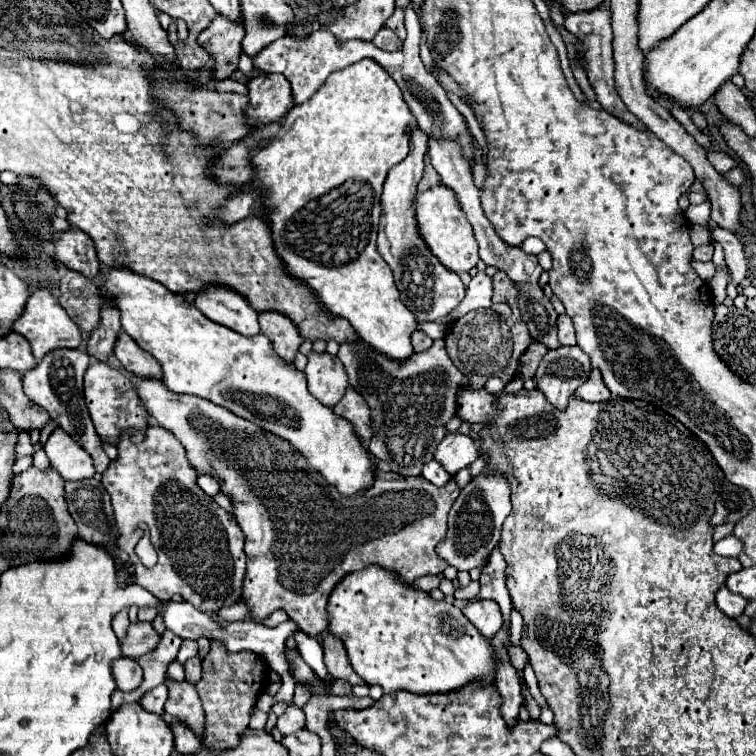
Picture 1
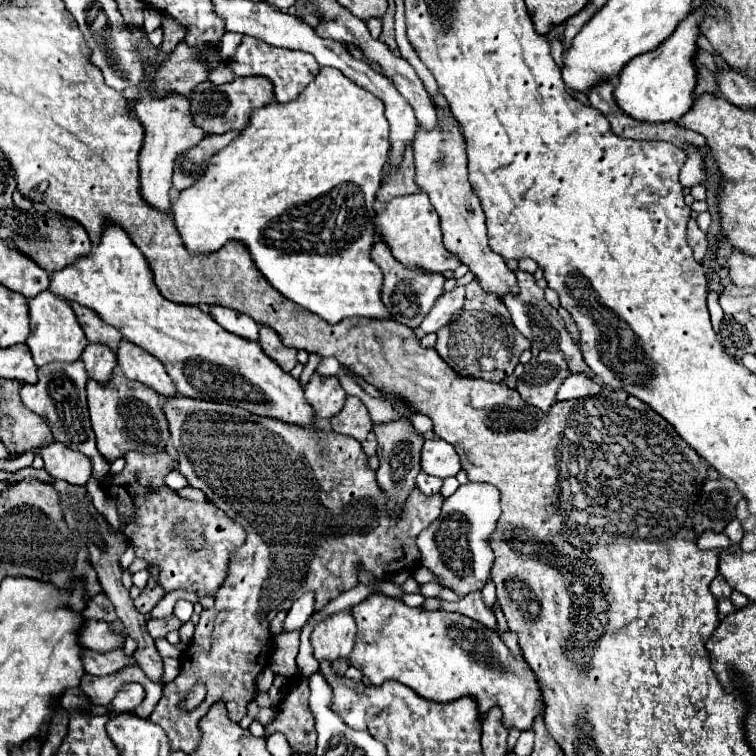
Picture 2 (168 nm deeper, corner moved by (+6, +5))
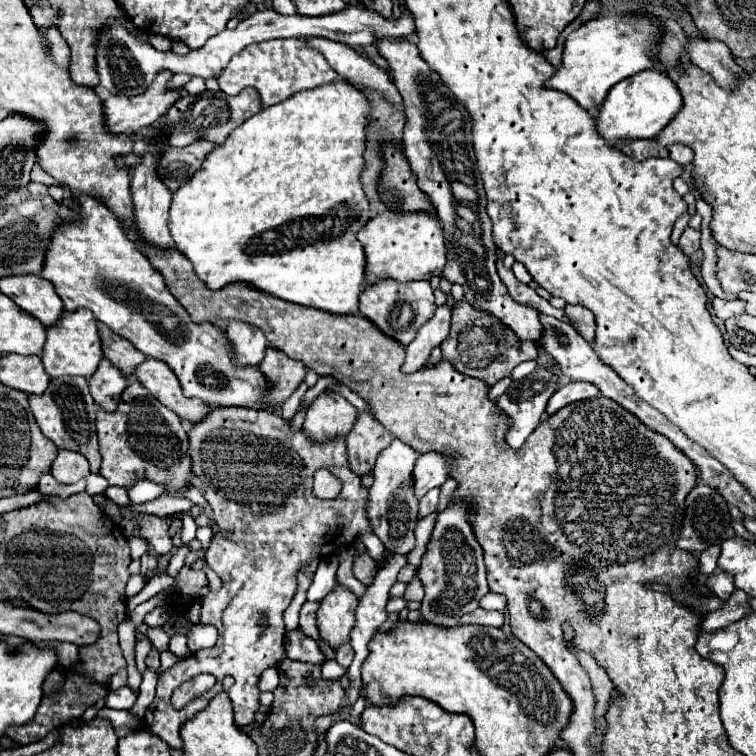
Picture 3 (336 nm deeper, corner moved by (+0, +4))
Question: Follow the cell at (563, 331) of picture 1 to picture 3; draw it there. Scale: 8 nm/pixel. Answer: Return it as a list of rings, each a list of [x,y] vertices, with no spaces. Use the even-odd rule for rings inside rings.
[[[566,304],[564,312],[570,318],[570,322],[576,328],[576,332],[580,336],[584,336],[592,344],[594,342],[594,314],[590,314],[582,306],[570,306],[570,304]]]

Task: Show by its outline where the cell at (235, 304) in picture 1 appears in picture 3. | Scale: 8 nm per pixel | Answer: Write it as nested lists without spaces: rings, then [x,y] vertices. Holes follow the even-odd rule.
[[[230,320],[226,326],[226,334],[236,350],[236,364],[254,366],[262,362],[268,340],[262,330],[254,324],[246,324],[242,320]]]

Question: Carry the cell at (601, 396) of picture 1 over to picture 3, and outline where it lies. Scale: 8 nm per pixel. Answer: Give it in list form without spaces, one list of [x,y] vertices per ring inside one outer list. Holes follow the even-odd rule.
[[[568,382],[568,384],[560,386],[556,390],[556,394],[548,400],[546,412],[554,414],[566,404],[572,404],[572,402],[578,402],[578,400],[586,400],[586,398],[594,398],[598,394],[600,394],[598,388],[594,384],[590,384],[590,382]]]

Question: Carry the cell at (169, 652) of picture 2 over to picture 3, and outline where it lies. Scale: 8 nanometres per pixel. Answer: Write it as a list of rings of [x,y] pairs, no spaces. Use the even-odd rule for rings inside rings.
[[[150,628],[146,636],[150,638],[150,642],[152,642],[152,646],[154,646],[156,650],[160,650],[160,652],[162,652],[162,650],[168,650],[170,636],[168,636],[166,632],[162,632],[162,628]]]

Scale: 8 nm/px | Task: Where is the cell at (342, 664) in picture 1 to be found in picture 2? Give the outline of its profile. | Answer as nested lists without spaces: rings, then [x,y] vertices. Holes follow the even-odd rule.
[[[350,609],[326,617],[324,621],[316,623],[310,633],[314,657],[318,661],[334,661],[340,657],[348,657],[354,647],[354,635],[356,623]]]

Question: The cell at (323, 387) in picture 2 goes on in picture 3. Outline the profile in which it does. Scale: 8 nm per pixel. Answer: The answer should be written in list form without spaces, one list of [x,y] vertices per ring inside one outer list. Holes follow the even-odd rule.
[[[322,392],[308,408],[304,430],[318,442],[334,436],[346,436],[354,426],[358,410],[338,392]]]

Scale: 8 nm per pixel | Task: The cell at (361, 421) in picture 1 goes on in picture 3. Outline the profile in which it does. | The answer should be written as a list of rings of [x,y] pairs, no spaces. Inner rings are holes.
[[[370,412],[358,414],[354,428],[346,434],[350,468],[360,476],[368,474],[374,468],[378,452],[386,448],[392,438],[394,436]]]

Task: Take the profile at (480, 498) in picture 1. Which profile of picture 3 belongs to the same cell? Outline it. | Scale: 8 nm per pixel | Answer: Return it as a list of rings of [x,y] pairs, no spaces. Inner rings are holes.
[[[456,500],[454,504],[450,502],[446,510],[442,510],[436,518],[434,532],[426,544],[426,552],[418,568],[418,578],[426,588],[426,596],[422,600],[422,622],[456,626],[460,616],[476,610],[482,596],[490,592],[486,582],[484,550],[476,540],[470,516],[472,504],[466,504],[466,500],[464,504],[462,500]]]

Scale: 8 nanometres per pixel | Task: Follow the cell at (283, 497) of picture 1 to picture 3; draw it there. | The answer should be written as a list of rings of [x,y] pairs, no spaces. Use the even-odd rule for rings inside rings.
[[[222,406],[210,408],[210,412],[200,422],[190,426],[188,442],[190,442],[188,452],[192,458],[192,472],[200,480],[200,490],[212,508],[212,518],[216,526],[220,528],[220,534],[216,534],[208,546],[206,562],[222,578],[224,586],[220,592],[210,592],[204,596],[200,612],[200,624],[218,628],[220,640],[216,642],[216,646],[198,650],[190,654],[188,660],[166,670],[162,680],[158,682],[156,698],[150,704],[148,712],[144,714],[146,728],[158,734],[162,740],[166,740],[172,750],[180,750],[180,728],[184,726],[186,720],[194,718],[200,710],[204,710],[212,700],[212,696],[222,690],[224,676],[232,676],[236,680],[234,686],[230,688],[236,724],[248,726],[254,720],[254,714],[260,708],[258,700],[260,674],[266,668],[278,664],[286,656],[284,654],[286,630],[282,614],[298,590],[298,572],[308,568],[312,560],[332,556],[342,548],[354,544],[360,538],[360,534],[372,532],[372,524],[366,512],[368,488],[362,486],[360,476],[350,470],[344,436],[334,436],[324,442],[312,442],[302,428],[292,430],[292,422],[284,420],[280,414],[272,410]],[[318,468],[330,470],[342,482],[342,490],[334,500],[318,500],[312,494],[312,474]],[[202,672],[214,674],[218,680],[216,686],[208,694],[188,704],[184,710],[174,710],[170,702],[174,688],[178,688],[180,684]]]

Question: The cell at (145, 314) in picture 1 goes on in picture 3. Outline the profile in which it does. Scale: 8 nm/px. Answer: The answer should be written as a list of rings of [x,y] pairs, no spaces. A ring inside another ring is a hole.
[[[80,196],[78,202],[74,202],[74,208],[78,210],[80,222],[62,224],[54,232],[52,244],[46,252],[44,270],[40,274],[42,278],[54,282],[56,294],[62,298],[64,310],[70,310],[70,312],[76,308],[90,310],[96,316],[96,320],[110,326],[112,332],[116,332],[118,336],[124,336],[126,340],[130,340],[140,352],[144,352],[150,358],[166,362],[178,376],[186,396],[200,398],[210,406],[262,406],[262,400],[266,392],[270,390],[270,386],[260,366],[242,368],[234,364],[234,348],[230,346],[226,332],[210,322],[200,322],[200,324],[192,322],[188,312],[168,292],[162,274],[158,274],[152,268],[146,254],[142,254],[136,248],[136,244],[122,230],[116,216],[104,204],[94,200],[92,196]],[[166,310],[176,320],[176,324],[168,328],[166,328]]]

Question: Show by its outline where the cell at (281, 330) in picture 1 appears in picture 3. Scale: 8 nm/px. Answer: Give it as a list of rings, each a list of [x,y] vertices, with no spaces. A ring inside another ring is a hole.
[[[266,348],[266,356],[260,362],[260,368],[264,376],[268,376],[270,382],[270,394],[266,396],[266,408],[278,408],[282,402],[298,388],[298,384],[306,376],[306,368],[300,360],[292,360],[284,356],[276,348]]]

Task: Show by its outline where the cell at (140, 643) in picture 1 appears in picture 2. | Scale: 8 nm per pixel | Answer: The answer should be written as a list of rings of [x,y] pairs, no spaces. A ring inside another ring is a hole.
[[[84,621],[84,629],[80,631],[80,645],[92,651],[112,651],[120,639],[110,631],[106,621]]]

